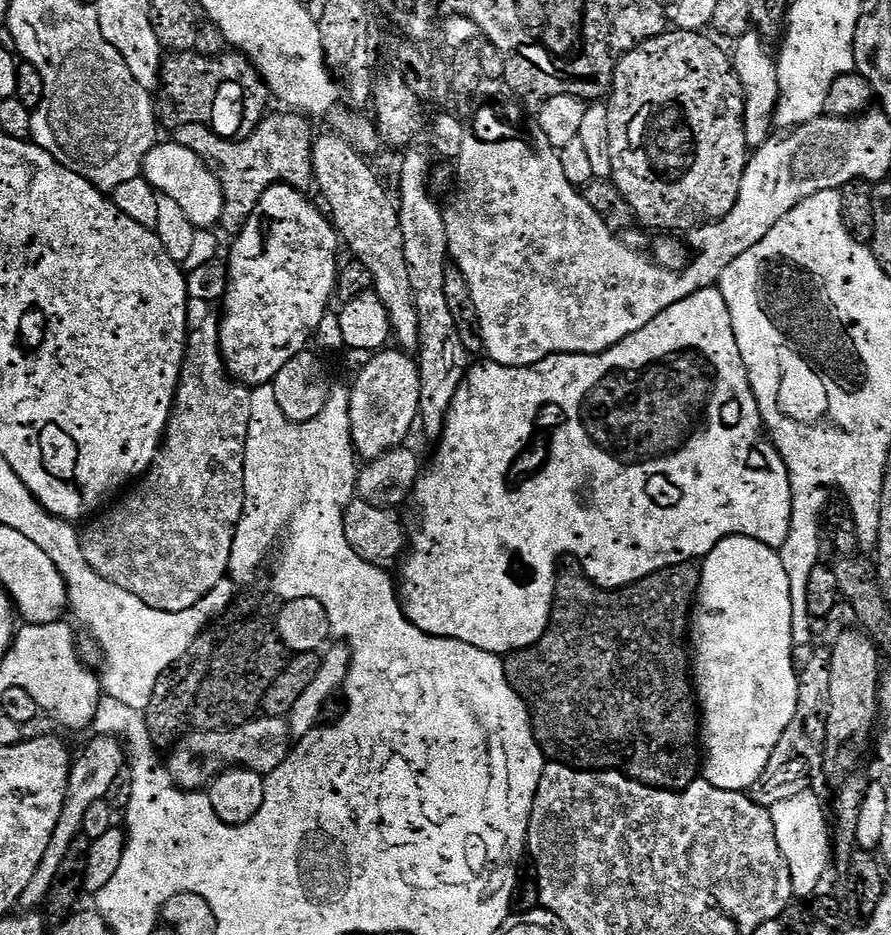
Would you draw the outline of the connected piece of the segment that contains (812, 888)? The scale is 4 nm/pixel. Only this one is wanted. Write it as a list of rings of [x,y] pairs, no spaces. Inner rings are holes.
[[[804,791],[770,809],[776,841],[790,870],[791,891],[796,891],[800,898],[812,898],[821,891],[820,883],[828,872],[828,860],[830,864],[834,852],[830,843],[830,822],[824,818],[824,804],[813,792]]]

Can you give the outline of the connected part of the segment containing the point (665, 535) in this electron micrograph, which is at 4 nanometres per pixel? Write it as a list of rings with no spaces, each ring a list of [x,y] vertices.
[[[719,287],[703,288],[694,294],[690,294],[690,298],[682,298],[682,302],[674,302],[674,306],[662,310],[662,314],[658,314],[658,318],[654,318],[654,322],[646,322],[646,326],[642,326],[642,330],[622,338],[622,342],[606,349],[605,352],[595,352],[594,354],[567,352],[561,356],[547,356],[542,362],[531,364],[525,368],[511,368],[491,362],[483,363],[473,363],[464,375],[462,386],[458,386],[458,394],[454,394],[454,402],[450,402],[450,410],[444,423],[444,432],[435,445],[435,448],[437,447],[436,457],[433,458],[432,465],[429,468],[427,465],[426,470],[421,471],[417,478],[410,497],[410,507],[407,509],[409,512],[408,516],[406,515],[406,555],[403,557],[402,567],[399,569],[401,572],[400,580],[398,576],[398,595],[406,618],[414,626],[418,626],[418,630],[438,638],[450,638],[458,642],[466,642],[470,646],[478,646],[478,650],[486,650],[496,656],[503,657],[507,653],[517,652],[530,643],[534,637],[539,636],[542,618],[548,610],[550,557],[556,556],[558,550],[578,550],[580,556],[586,558],[587,564],[598,575],[603,575],[608,581],[622,582],[625,577],[643,574],[644,572],[649,574],[653,573],[659,566],[670,566],[673,562],[679,562],[683,556],[695,556],[696,558],[708,556],[710,550],[714,550],[714,546],[718,546],[718,542],[722,542],[727,536],[749,536],[777,550],[786,542],[786,538],[790,534],[790,514],[792,513],[790,478],[779,450],[772,445],[771,439],[766,435],[764,419],[760,416],[758,402],[754,398],[754,390],[750,386],[748,371],[742,362],[742,354],[738,350],[738,338],[734,338],[734,326],[730,318],[730,310],[726,306],[726,298],[722,298]]]

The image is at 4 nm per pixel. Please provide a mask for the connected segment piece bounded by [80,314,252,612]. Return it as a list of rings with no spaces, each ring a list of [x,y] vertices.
[[[211,314],[198,330],[189,331],[186,354],[180,371],[180,381],[176,387],[176,400],[172,404],[168,429],[164,431],[164,442],[160,446],[160,453],[157,454],[156,461],[148,467],[142,479],[135,485],[137,488],[117,508],[109,507],[107,510],[101,511],[89,523],[93,524],[88,529],[83,529],[80,542],[80,548],[84,552],[86,562],[90,562],[94,571],[102,574],[102,578],[106,578],[106,582],[114,582],[114,586],[122,586],[122,590],[130,590],[130,594],[134,594],[134,598],[142,598],[142,602],[146,602],[146,606],[154,606],[154,610],[162,610],[163,612],[190,610],[190,606],[202,602],[202,598],[206,598],[206,594],[210,594],[210,590],[214,590],[214,586],[218,586],[218,582],[225,580],[228,576],[230,550],[234,546],[234,534],[238,530],[240,519],[244,513],[244,463],[246,462],[246,438],[250,434],[252,388],[238,380],[233,380],[228,372],[228,367],[224,364],[224,355],[220,349],[220,322],[219,315]]]

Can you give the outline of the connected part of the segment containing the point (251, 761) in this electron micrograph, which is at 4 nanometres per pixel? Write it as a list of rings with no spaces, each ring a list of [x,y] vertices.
[[[261,715],[229,732],[189,731],[171,749],[168,757],[172,757],[166,760],[166,767],[179,788],[184,788],[187,792],[199,792],[207,789],[213,780],[217,780],[230,768],[249,768],[259,776],[269,776],[278,770],[278,766],[282,766],[282,762],[286,762],[293,747],[294,737],[288,728],[287,719]]]

